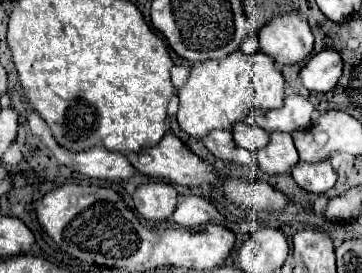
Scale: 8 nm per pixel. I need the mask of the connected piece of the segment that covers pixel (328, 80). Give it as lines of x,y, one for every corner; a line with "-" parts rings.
325,48
319,54
313,54
301,70
301,82
307,90
329,92
337,86
341,78
343,60
335,48

